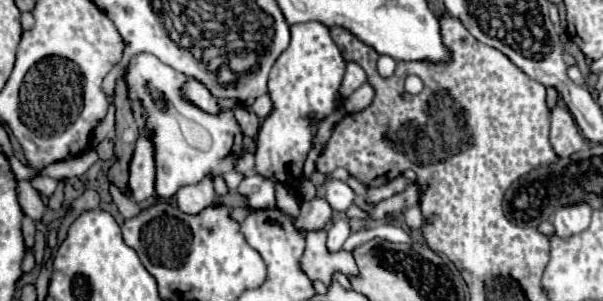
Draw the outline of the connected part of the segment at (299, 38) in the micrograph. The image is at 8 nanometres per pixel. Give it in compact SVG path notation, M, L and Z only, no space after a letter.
M320 22L292 26L290 46L274 62L268 80L268 94L274 110L262 122L256 138L256 174L290 186L298 196L296 188L304 180L304 162L318 126L342 104L340 84L344 70L346 60L332 40L328 26Z

